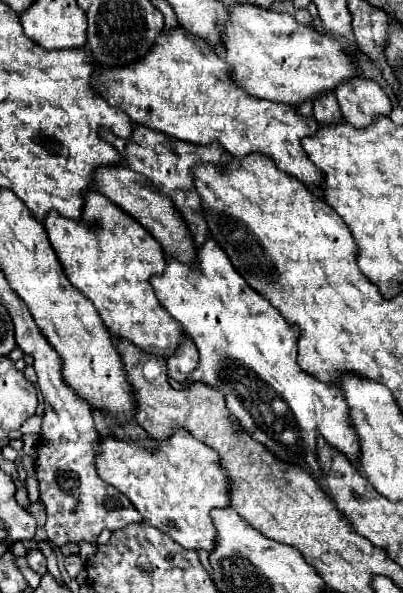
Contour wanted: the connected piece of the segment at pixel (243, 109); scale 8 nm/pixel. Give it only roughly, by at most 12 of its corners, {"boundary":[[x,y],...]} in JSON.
{"boundary":[[181,26],[91,84],[135,124],[321,184],[319,128]]}

